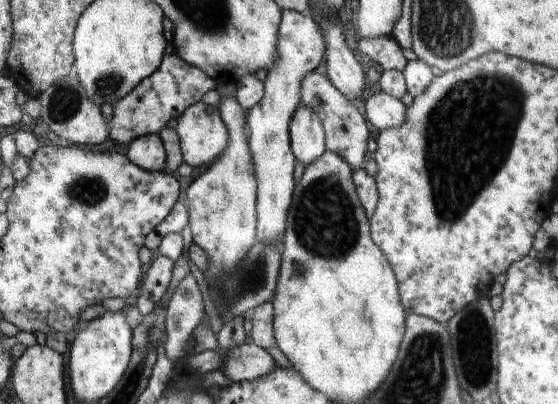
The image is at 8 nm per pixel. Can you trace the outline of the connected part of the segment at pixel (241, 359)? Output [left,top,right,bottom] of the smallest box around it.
[217,343,277,383]

